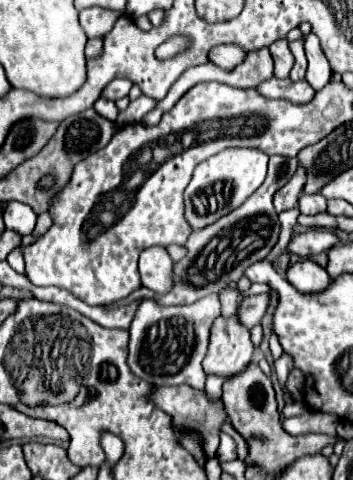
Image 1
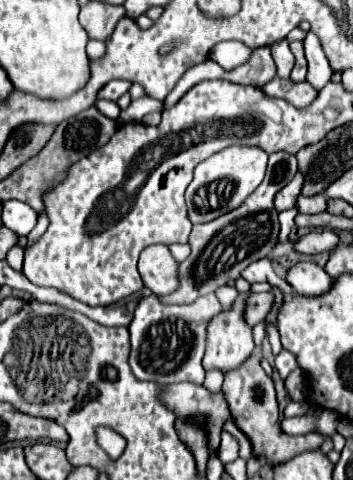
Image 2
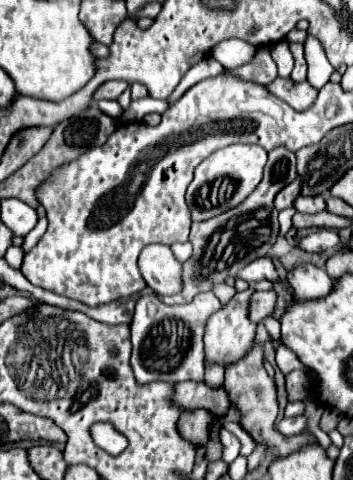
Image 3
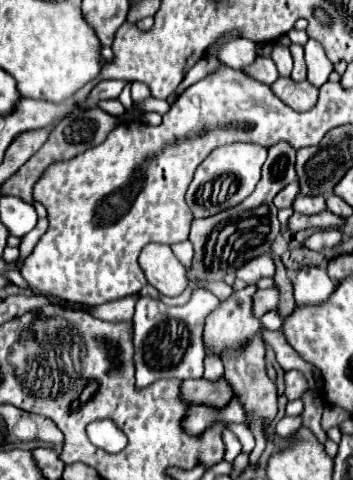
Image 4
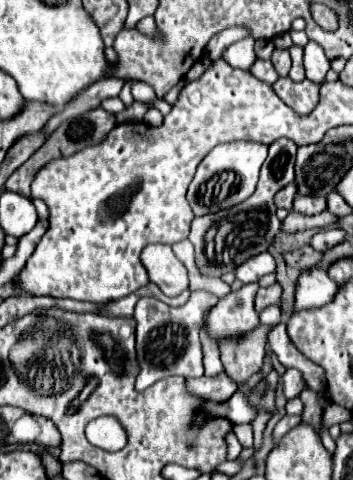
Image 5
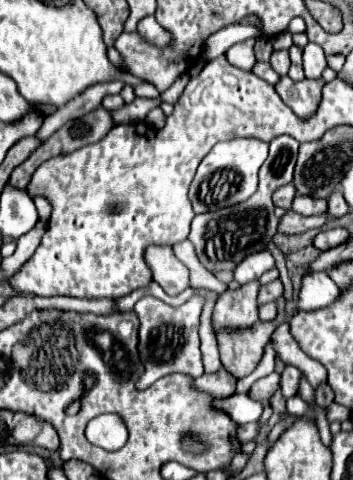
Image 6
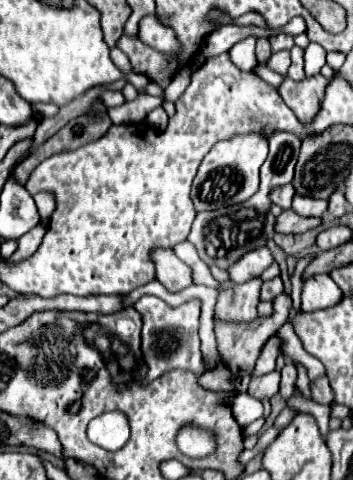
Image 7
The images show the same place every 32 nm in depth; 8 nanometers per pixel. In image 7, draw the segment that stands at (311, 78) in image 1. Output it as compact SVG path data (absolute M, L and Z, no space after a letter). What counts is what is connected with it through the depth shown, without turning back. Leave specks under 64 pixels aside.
M308 44L308 48L304 50L304 68L306 68L306 76L316 76L320 74L322 66L326 64L326 52L324 48L320 48L318 44Z

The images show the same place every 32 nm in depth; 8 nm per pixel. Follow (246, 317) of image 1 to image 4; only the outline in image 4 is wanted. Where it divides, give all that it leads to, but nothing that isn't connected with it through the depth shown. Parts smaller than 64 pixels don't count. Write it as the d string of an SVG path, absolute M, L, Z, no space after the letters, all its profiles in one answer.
M268 288L268 290L256 290L254 298L252 298L252 312L254 316L260 320L266 312L274 310L278 304L278 290L276 288Z

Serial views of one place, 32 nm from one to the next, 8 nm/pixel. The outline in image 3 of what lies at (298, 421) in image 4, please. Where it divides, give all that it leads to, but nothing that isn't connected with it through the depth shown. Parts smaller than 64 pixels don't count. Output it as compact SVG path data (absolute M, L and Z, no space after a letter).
M296 416L296 418L282 418L278 422L278 430L284 434L284 436L290 436L290 434L302 434L308 430L308 420L306 416Z

